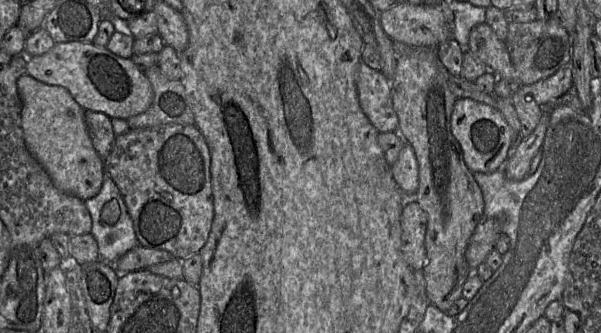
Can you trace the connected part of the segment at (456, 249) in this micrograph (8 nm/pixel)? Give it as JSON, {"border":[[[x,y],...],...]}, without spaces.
{"border":[[[412,46],[413,52],[400,55],[391,82],[393,109],[398,117],[398,133],[414,152],[418,162],[418,188],[414,195],[427,213],[425,233],[426,262],[422,268],[426,283],[426,295],[430,303],[447,312],[462,296],[463,286],[472,272],[465,260],[465,250],[478,222],[484,218],[484,200],[473,172],[467,167],[460,144],[451,132],[451,115],[458,99],[450,90],[448,78],[440,71],[436,48]]]}

